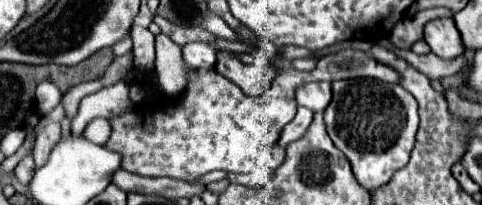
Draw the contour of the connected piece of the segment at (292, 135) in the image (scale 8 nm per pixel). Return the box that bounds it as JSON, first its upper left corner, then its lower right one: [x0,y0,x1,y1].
[277,106,313,148]

